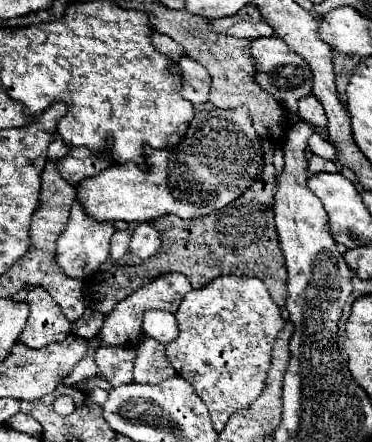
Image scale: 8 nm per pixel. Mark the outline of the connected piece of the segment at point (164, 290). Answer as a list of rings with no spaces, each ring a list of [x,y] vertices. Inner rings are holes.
[[[167,273],[161,275],[159,279],[155,279],[149,285],[143,285],[141,289],[133,291],[129,297],[125,297],[123,301],[119,301],[115,305],[115,309],[105,317],[105,323],[97,335],[97,341],[101,347],[135,347],[137,341],[143,339],[143,313],[151,311],[151,309],[159,309],[159,311],[167,311],[167,313],[177,313],[185,293],[189,293],[193,287],[189,283],[189,279],[181,273]]]

